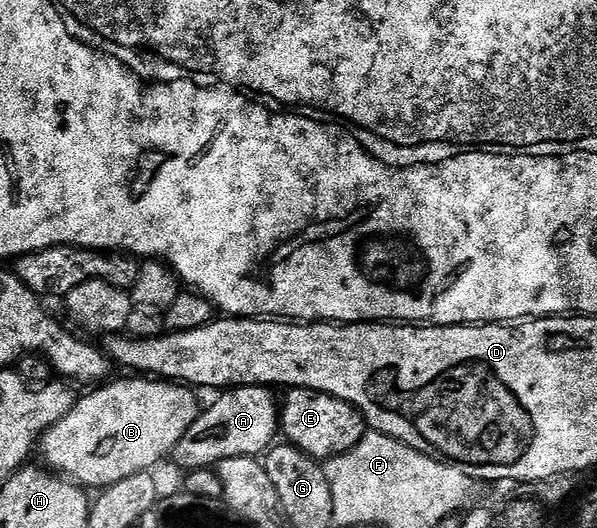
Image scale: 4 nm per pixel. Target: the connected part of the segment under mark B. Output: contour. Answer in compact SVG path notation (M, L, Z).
M132 378L116 380L97 387L89 396L81 395L76 405L59 422L49 428L42 437L44 460L51 471L83 486L85 489L103 490L122 478L130 478L135 472L155 469L155 464L165 456L171 457L182 434L190 430L198 415L197 393L180 382L163 378Z

